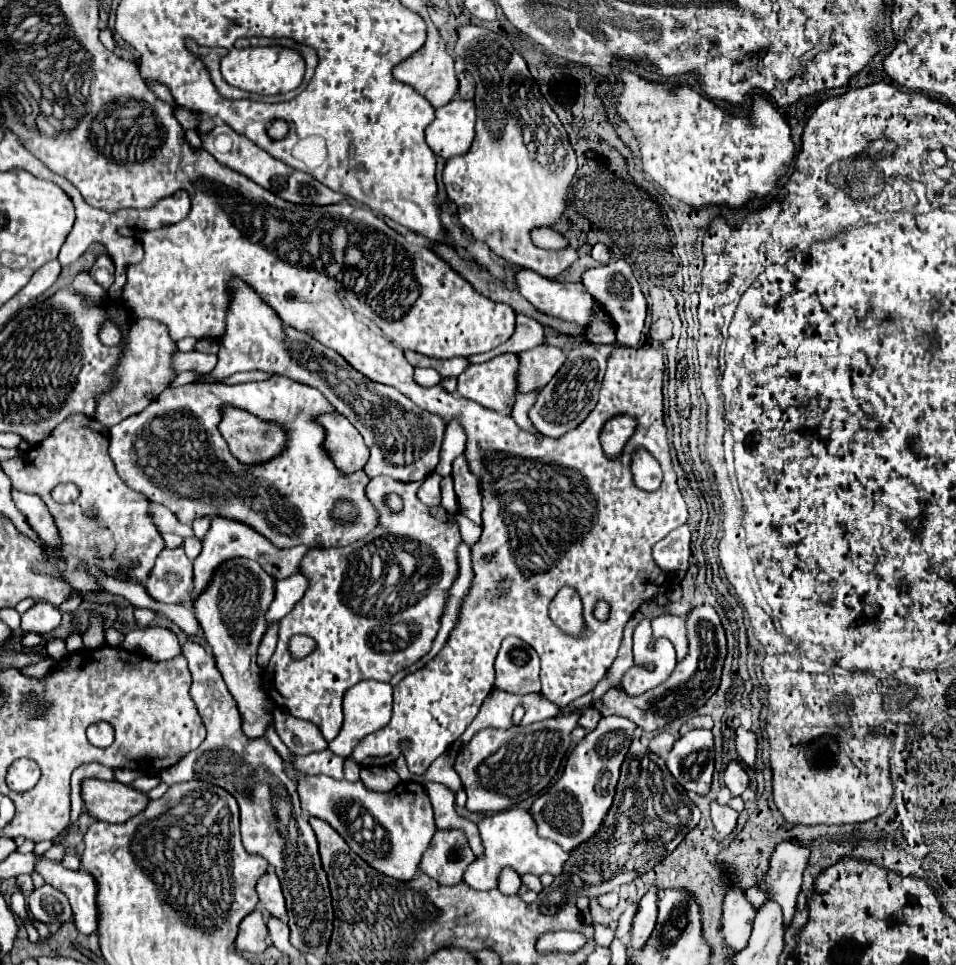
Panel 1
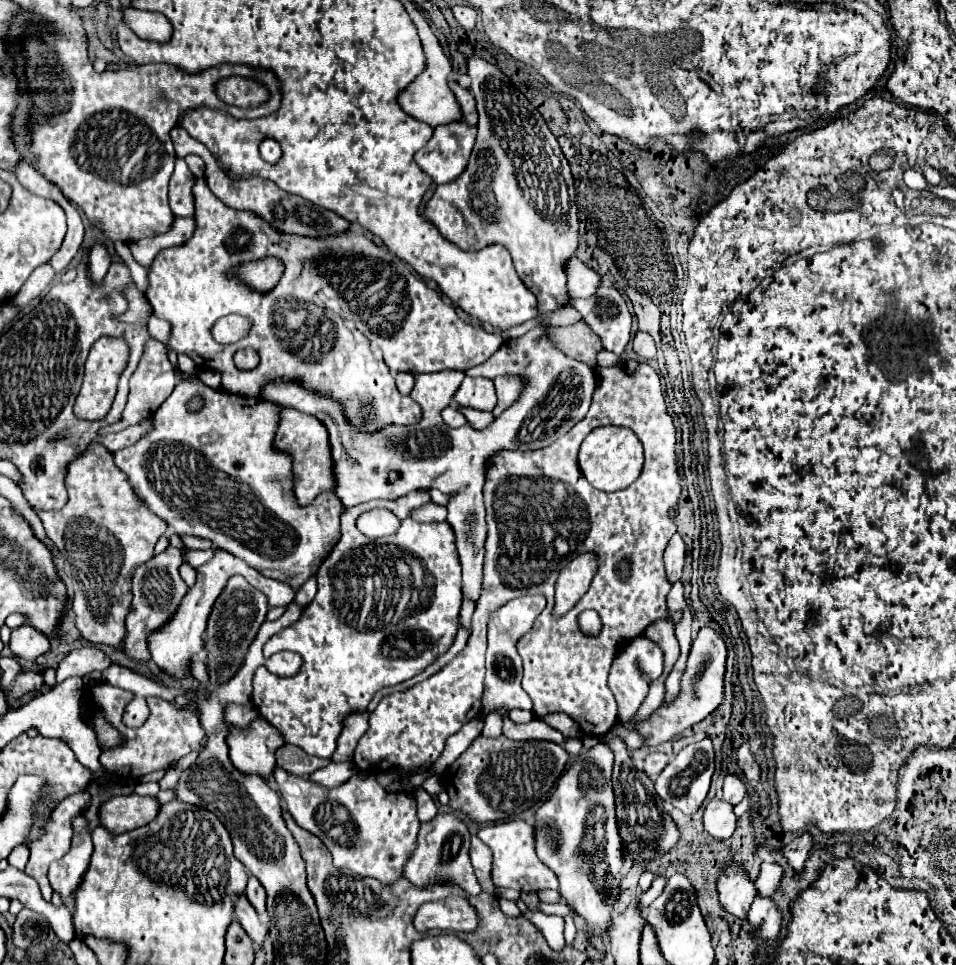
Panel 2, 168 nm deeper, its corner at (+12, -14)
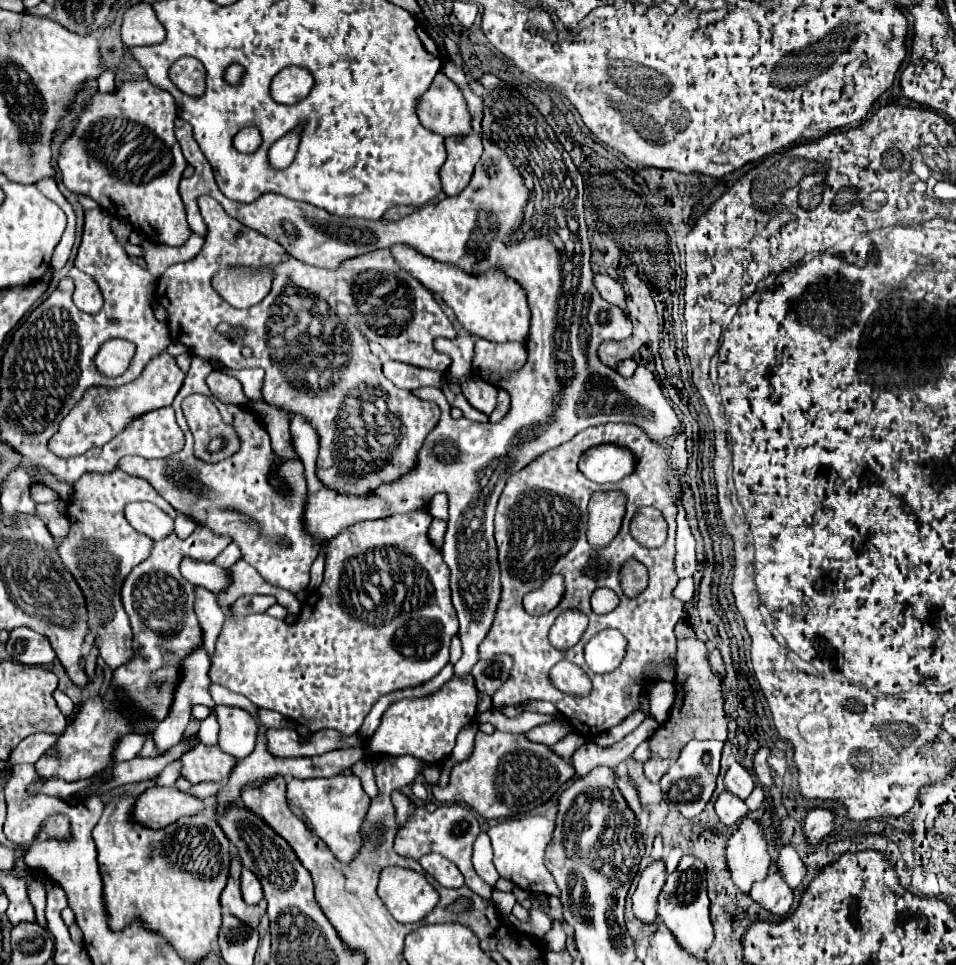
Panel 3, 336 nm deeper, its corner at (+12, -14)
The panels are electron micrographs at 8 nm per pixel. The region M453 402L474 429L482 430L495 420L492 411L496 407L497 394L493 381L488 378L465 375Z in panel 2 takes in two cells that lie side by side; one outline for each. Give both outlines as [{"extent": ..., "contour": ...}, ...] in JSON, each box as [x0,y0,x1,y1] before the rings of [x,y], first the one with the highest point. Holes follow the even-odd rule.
[{"extent":[453,375,497,411],"contour":[[[465,375],[453,396],[457,407],[470,407],[473,410],[493,411],[497,403],[497,394],[492,380]]]},{"extent":[459,407,495,430],"contour":[[[459,407],[460,413],[464,415],[467,420],[467,424],[470,424],[472,428],[477,430],[482,430],[491,424],[495,417],[491,412],[488,411],[480,411],[473,410],[470,407]]]}]

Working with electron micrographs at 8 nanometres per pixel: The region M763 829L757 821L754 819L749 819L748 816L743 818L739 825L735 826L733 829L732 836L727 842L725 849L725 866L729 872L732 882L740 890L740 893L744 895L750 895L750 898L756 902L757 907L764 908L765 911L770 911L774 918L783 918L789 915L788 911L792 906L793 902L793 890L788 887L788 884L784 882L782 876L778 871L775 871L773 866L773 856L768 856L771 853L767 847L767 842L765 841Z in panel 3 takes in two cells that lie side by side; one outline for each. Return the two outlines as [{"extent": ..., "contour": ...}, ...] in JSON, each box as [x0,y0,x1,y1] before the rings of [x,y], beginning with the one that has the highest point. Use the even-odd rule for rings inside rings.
[{"extent":[725,816,773,895],"contour":[[[748,816],[743,818],[739,825],[733,829],[732,836],[727,842],[725,849],[725,866],[729,872],[732,882],[740,890],[740,893],[749,895],[752,885],[759,883],[766,878],[770,873],[770,868],[773,866],[773,856],[768,856],[771,853],[765,841],[763,829],[757,821],[749,819]]]},{"extent":[749,867,793,919],"contour":[[[774,867],[770,868],[770,873],[764,880],[752,885],[749,895],[757,907],[770,911],[776,919],[789,915],[788,911],[793,904],[793,890]]]}]

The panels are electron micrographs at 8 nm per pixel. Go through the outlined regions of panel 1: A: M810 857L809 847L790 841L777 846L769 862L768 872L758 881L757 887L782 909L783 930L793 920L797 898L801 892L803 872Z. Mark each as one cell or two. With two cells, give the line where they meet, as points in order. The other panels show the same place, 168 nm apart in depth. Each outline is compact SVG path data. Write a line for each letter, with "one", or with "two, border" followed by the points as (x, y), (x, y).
A: one

